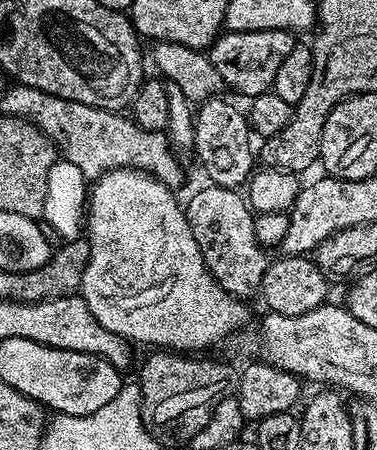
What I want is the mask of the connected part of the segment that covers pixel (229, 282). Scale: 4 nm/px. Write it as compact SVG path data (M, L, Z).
M203 184L203 189L198 189L190 197L190 202L185 202L184 208L188 227L192 227L192 239L196 239L196 247L204 255L204 263L211 275L224 287L224 291L231 293L239 299L250 299L250 296L259 292L266 269L270 266L271 258L267 250L256 239L254 230L255 214L252 212L247 198L241 197L238 189L225 189L219 185Z

